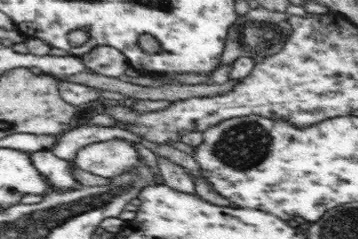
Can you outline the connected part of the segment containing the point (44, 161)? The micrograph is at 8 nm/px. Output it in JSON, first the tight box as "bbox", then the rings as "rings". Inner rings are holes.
{"bbox":[30,149,82,191],"rings":[[[50,149],[30,152],[30,159],[36,170],[48,180],[52,189],[74,191],[82,186],[73,175],[73,170],[78,166],[73,161],[62,160]]]}

